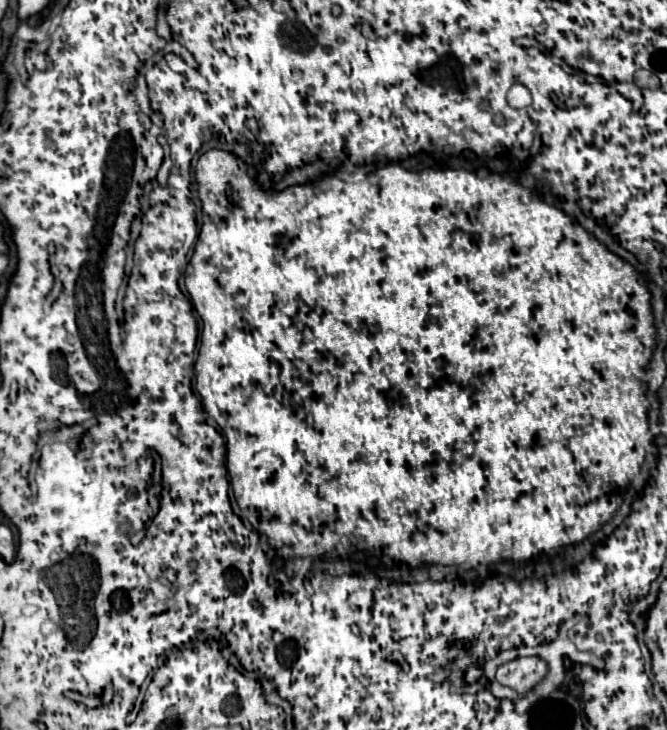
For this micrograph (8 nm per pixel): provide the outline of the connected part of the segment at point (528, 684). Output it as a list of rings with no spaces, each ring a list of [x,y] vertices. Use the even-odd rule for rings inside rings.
[[[539,656],[519,657],[508,664],[508,672],[496,672],[496,681],[513,688],[520,696],[538,685],[547,672],[546,662]]]

